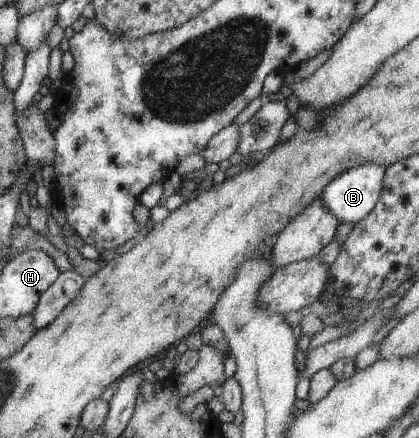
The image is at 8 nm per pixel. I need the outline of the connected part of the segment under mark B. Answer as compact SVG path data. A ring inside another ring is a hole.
M362 163L353 166L338 176L320 195L324 205L332 212L340 223L353 224L364 221L364 218L375 209L384 190L386 167L379 163Z

